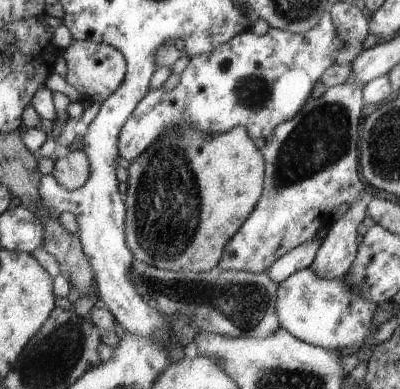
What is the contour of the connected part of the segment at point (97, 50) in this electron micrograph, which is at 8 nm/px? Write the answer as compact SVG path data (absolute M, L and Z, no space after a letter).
M75 41L65 49L63 58L68 68L65 80L91 104L109 99L125 82L126 57L114 46L95 41Z

